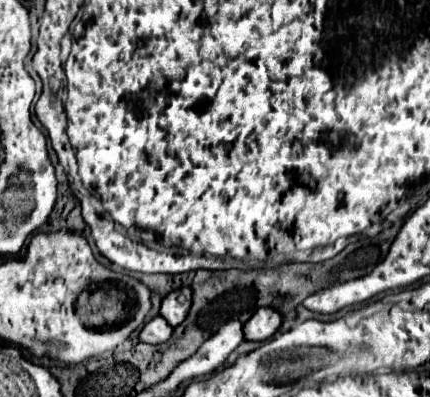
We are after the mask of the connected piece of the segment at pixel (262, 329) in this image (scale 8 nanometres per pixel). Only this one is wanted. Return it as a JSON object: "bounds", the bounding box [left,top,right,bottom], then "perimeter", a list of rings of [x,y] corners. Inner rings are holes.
{"bounds":[243,307,283,341],"perimeter":[[[263,307],[257,309],[257,313],[243,325],[243,333],[245,333],[245,341],[265,341],[269,339],[277,329],[275,325],[281,325],[283,317],[271,309],[271,307]]]}

